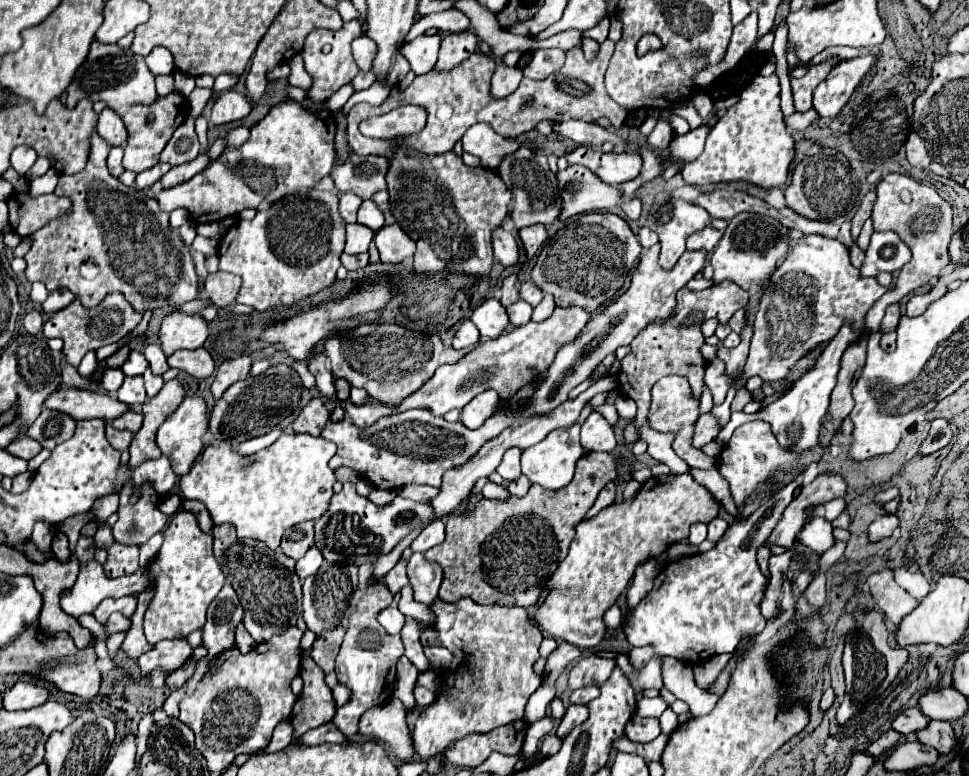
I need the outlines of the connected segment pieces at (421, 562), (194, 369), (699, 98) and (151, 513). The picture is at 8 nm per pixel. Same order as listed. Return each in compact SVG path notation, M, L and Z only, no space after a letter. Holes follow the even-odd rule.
M413 552L407 564L407 576L417 602L429 604L433 598L437 598L437 590L443 580L443 570L439 564L429 562L423 554Z
M197 348L197 350L177 350L167 358L167 364L171 368L179 368L185 370L187 374L195 376L195 378L209 378L215 370L215 362L211 358L211 354L205 348Z
M701 92L693 100L693 105L702 118L707 117L713 109L713 101L708 94Z
M145 484L141 488L141 498L139 498L137 504L129 502L131 494L133 494L133 488L125 486L123 492L121 492L121 504L119 504L119 510L117 510L119 520L113 524L111 532L113 532L115 542L119 542L119 544L141 546L153 534L163 530L167 516L163 512L159 512L159 508L157 508L159 498L149 484ZM133 522L137 524L137 530L129 532Z

